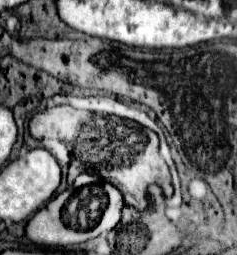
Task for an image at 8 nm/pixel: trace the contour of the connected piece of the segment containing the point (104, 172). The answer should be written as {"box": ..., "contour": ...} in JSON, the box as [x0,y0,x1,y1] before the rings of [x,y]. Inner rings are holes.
{"box":[29,105,173,211],"contour":[[[69,105],[49,107],[43,113],[35,113],[29,131],[35,139],[63,139],[71,153],[69,181],[73,181],[79,173],[89,171],[97,173],[101,179],[113,183],[121,193],[127,205],[137,211],[147,209],[147,187],[159,185],[165,197],[173,195],[171,175],[165,161],[159,157],[159,139],[157,133],[137,125],[135,121],[121,119],[115,115],[97,115],[89,111],[79,111]]]}

